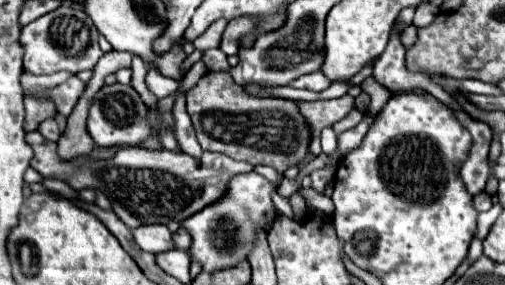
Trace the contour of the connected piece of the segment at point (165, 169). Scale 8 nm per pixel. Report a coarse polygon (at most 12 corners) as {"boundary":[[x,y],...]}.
{"boundary":[[41,144],[31,168],[101,190],[131,230],[181,224],[221,200],[251,164],[217,152],[121,148],[63,162]]}

